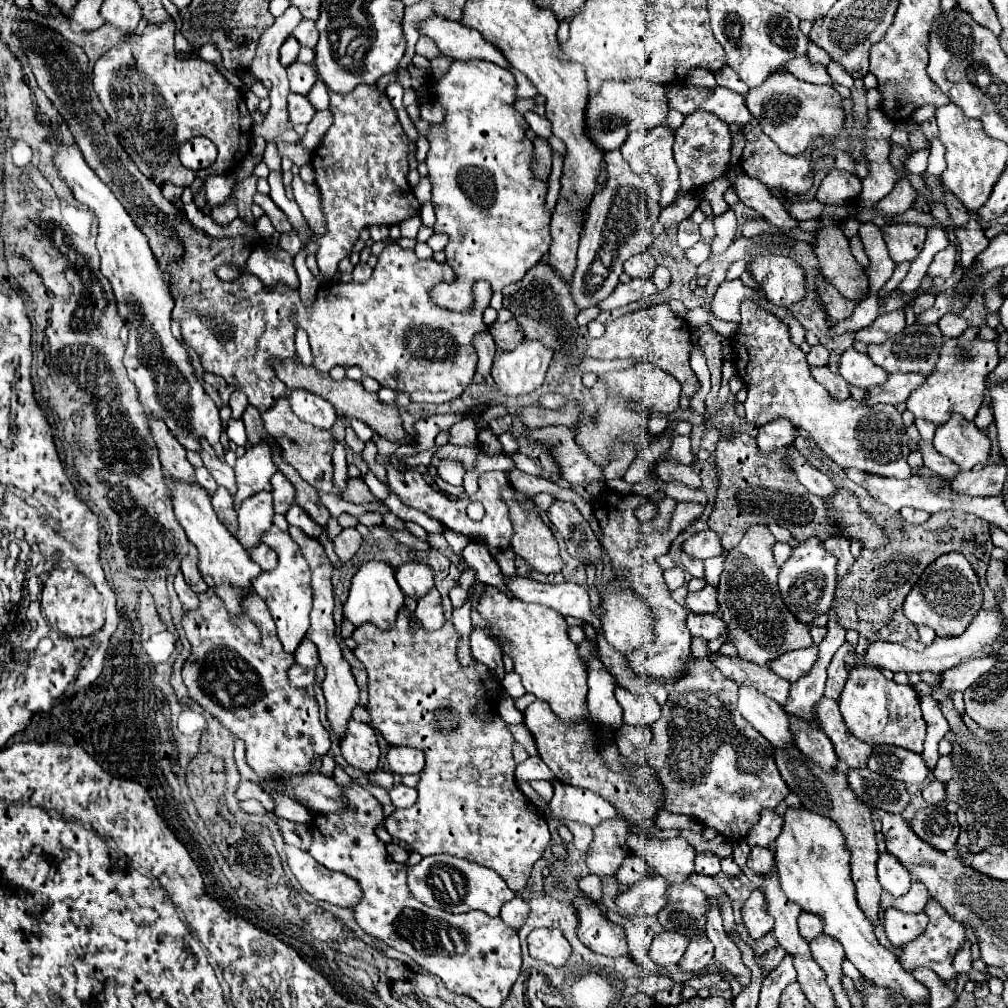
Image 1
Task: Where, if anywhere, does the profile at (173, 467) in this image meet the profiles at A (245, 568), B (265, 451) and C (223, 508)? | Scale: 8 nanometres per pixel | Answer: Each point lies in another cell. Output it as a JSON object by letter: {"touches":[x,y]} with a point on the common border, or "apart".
{"A":{"touches":[181,480]},"B":"apart","C":"apart"}

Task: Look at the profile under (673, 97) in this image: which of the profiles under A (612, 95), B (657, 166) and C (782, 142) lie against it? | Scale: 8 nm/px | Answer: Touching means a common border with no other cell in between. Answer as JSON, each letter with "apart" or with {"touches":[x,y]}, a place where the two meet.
{"A":{"touches":[665,97]},"B":{"touches":[677,110]},"C":{"touches":[748,107]}}

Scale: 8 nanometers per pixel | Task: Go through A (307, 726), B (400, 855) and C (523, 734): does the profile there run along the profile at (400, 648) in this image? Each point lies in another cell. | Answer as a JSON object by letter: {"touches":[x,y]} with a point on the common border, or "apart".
{"A":"apart","B":{"touches":[402,844]},"C":{"touches":[510,732]}}

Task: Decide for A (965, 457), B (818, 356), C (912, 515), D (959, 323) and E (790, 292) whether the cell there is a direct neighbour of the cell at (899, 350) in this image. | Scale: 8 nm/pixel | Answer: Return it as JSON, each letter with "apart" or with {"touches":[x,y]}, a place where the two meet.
{"A":"apart","B":"apart","C":"apart","D":{"touches":[940,331]},"E":"apart"}

